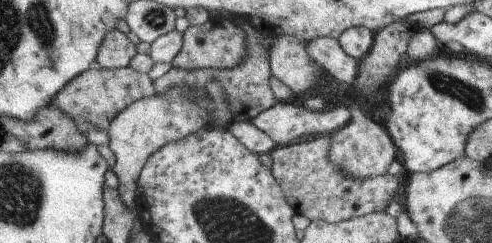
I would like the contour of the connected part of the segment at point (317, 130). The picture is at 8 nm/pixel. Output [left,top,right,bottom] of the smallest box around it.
[252,101,350,147]

